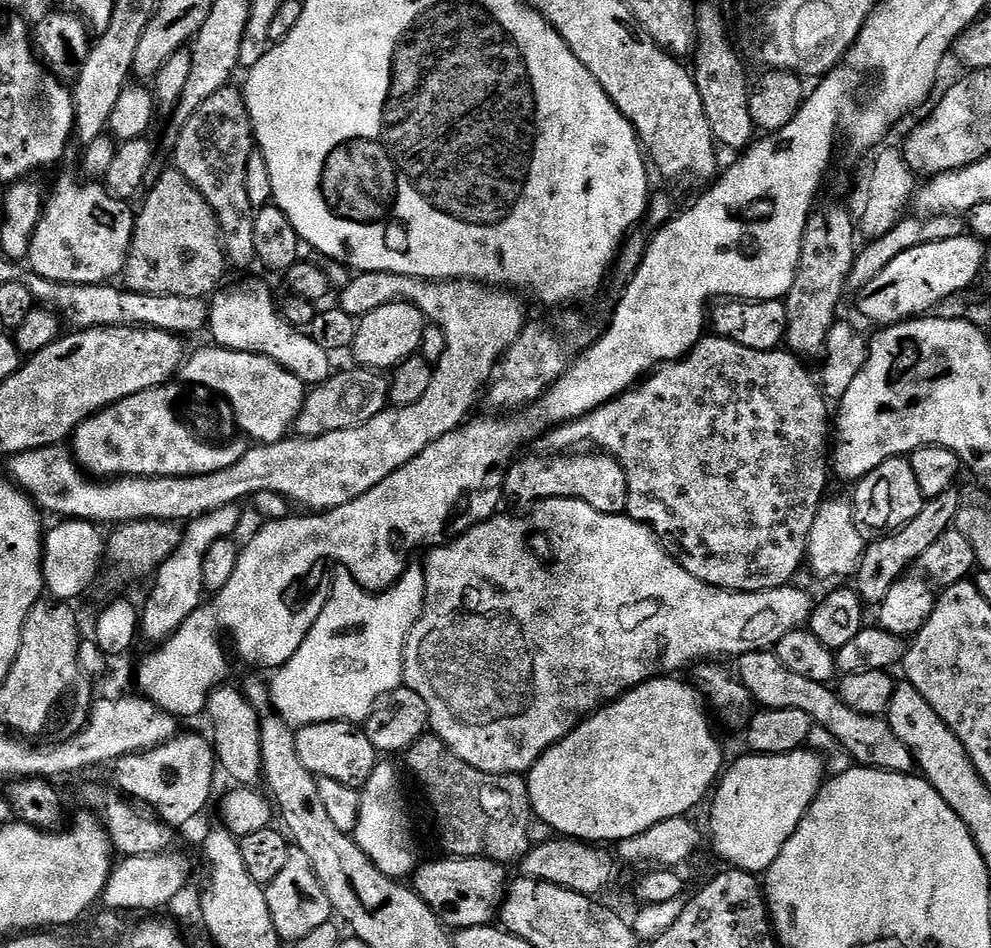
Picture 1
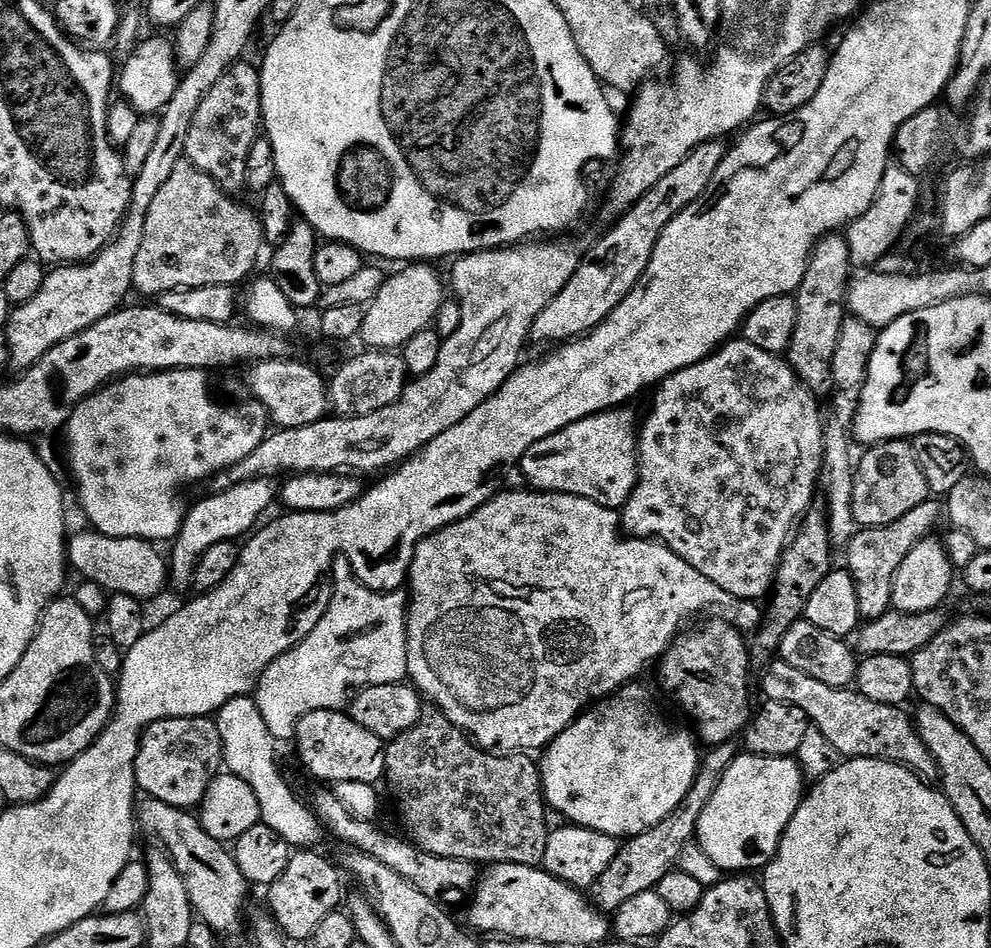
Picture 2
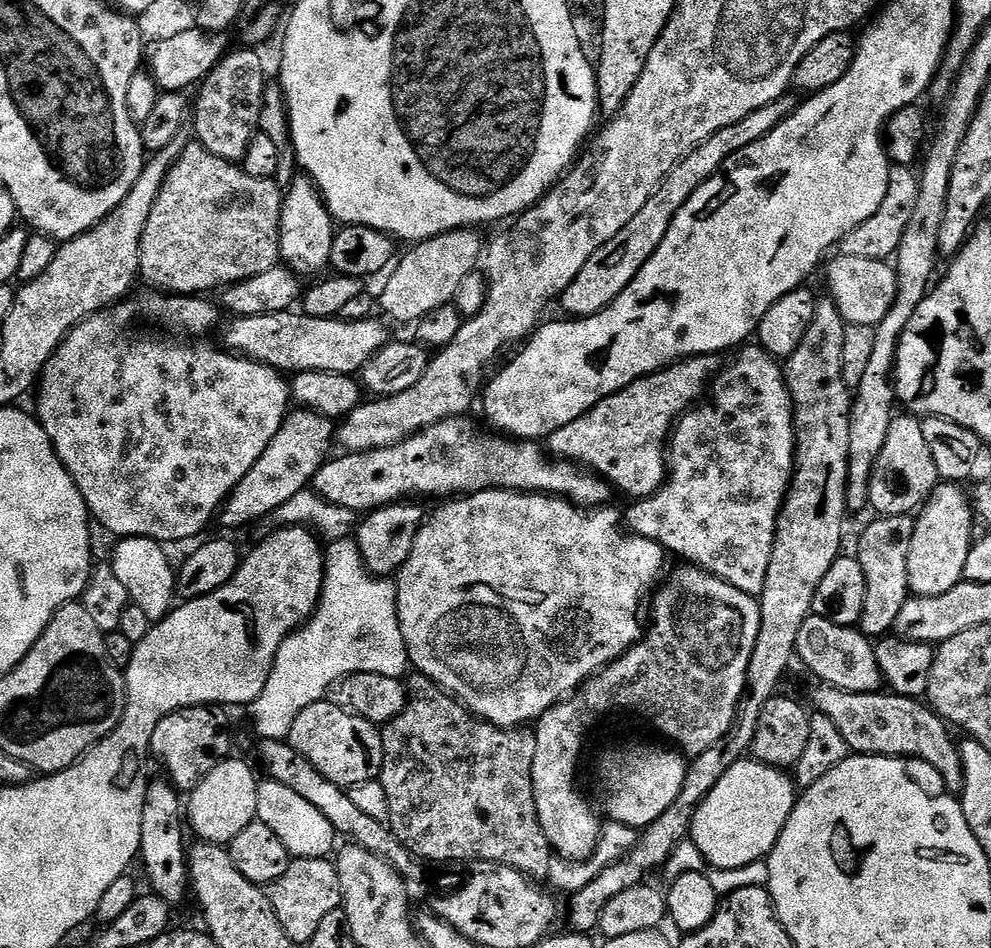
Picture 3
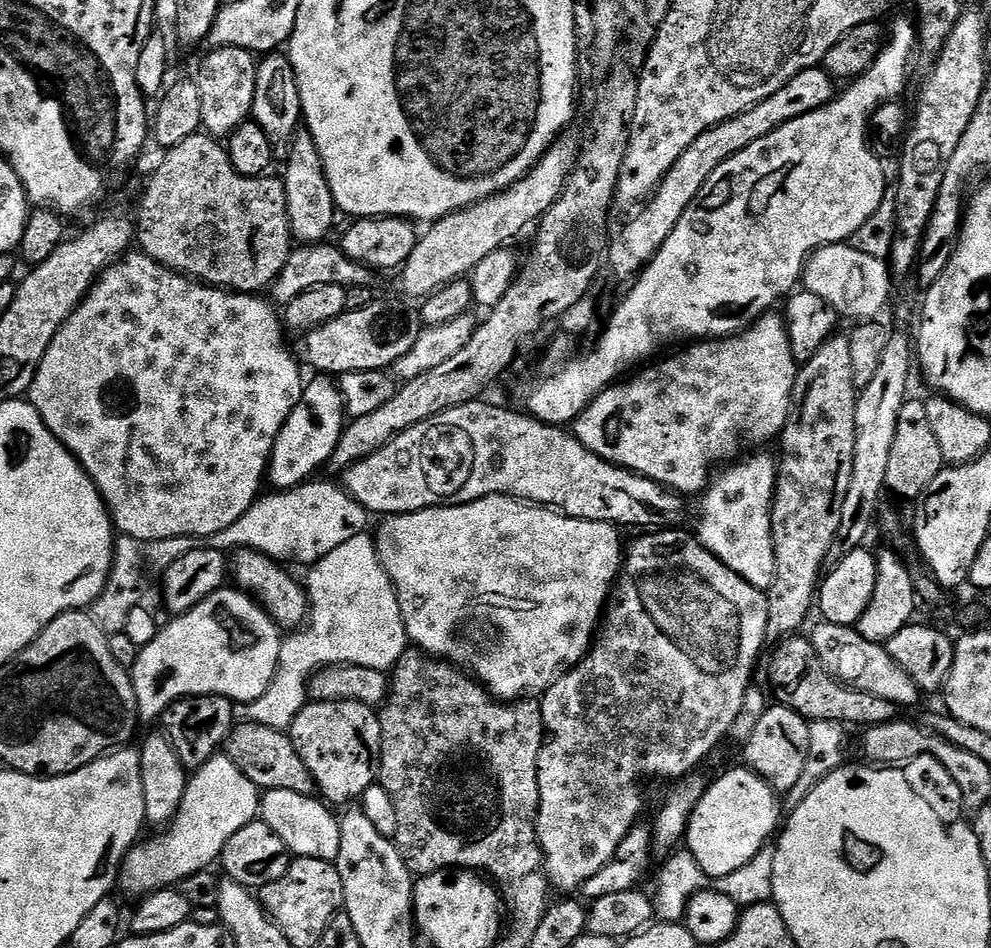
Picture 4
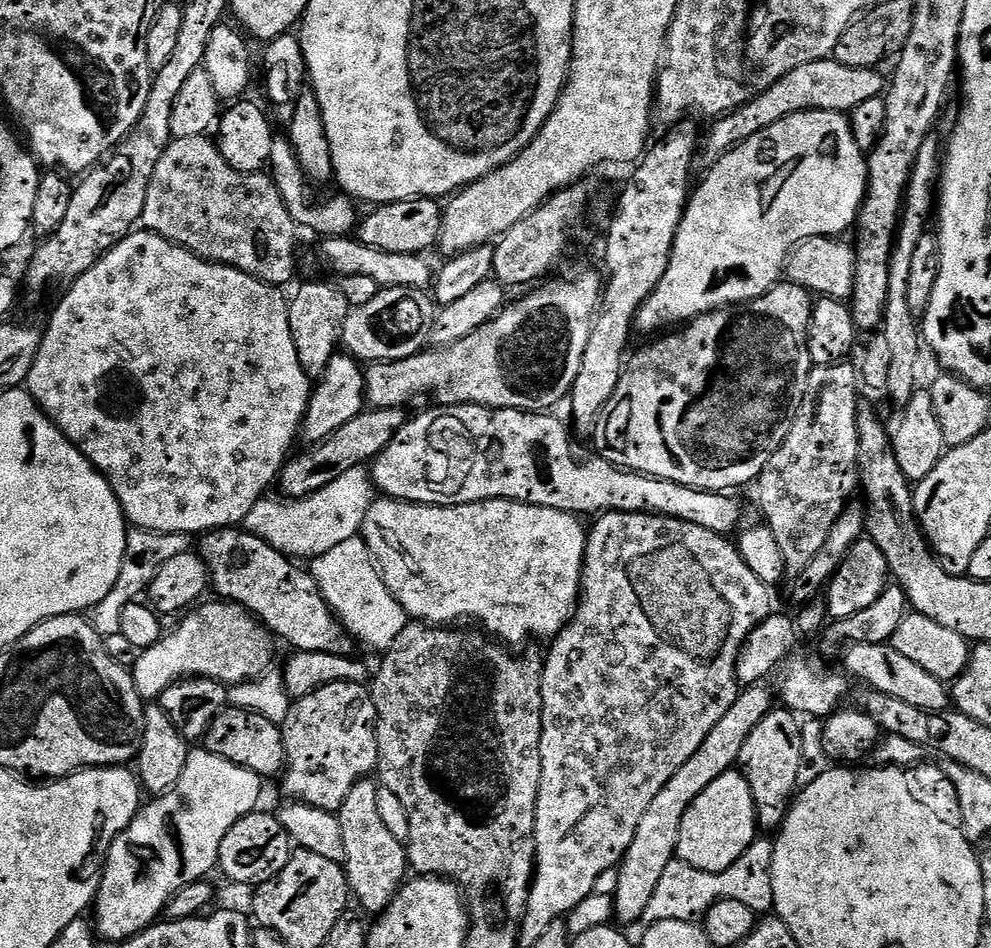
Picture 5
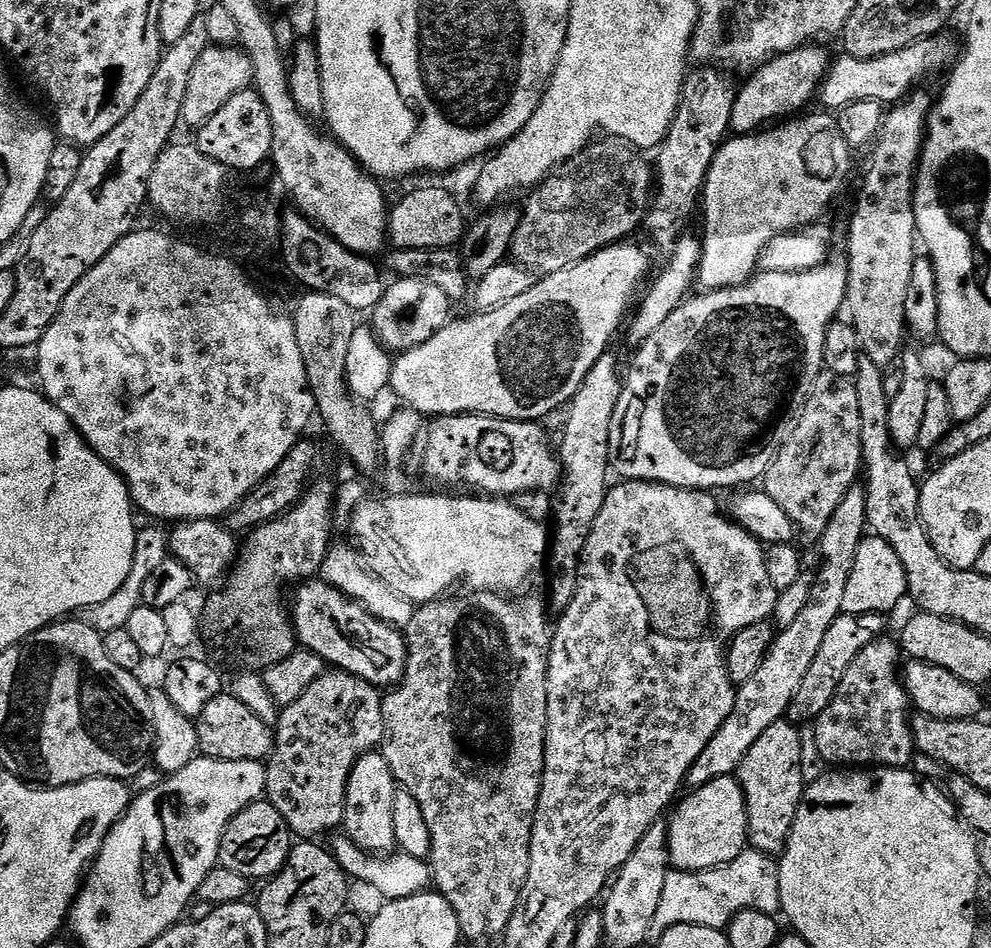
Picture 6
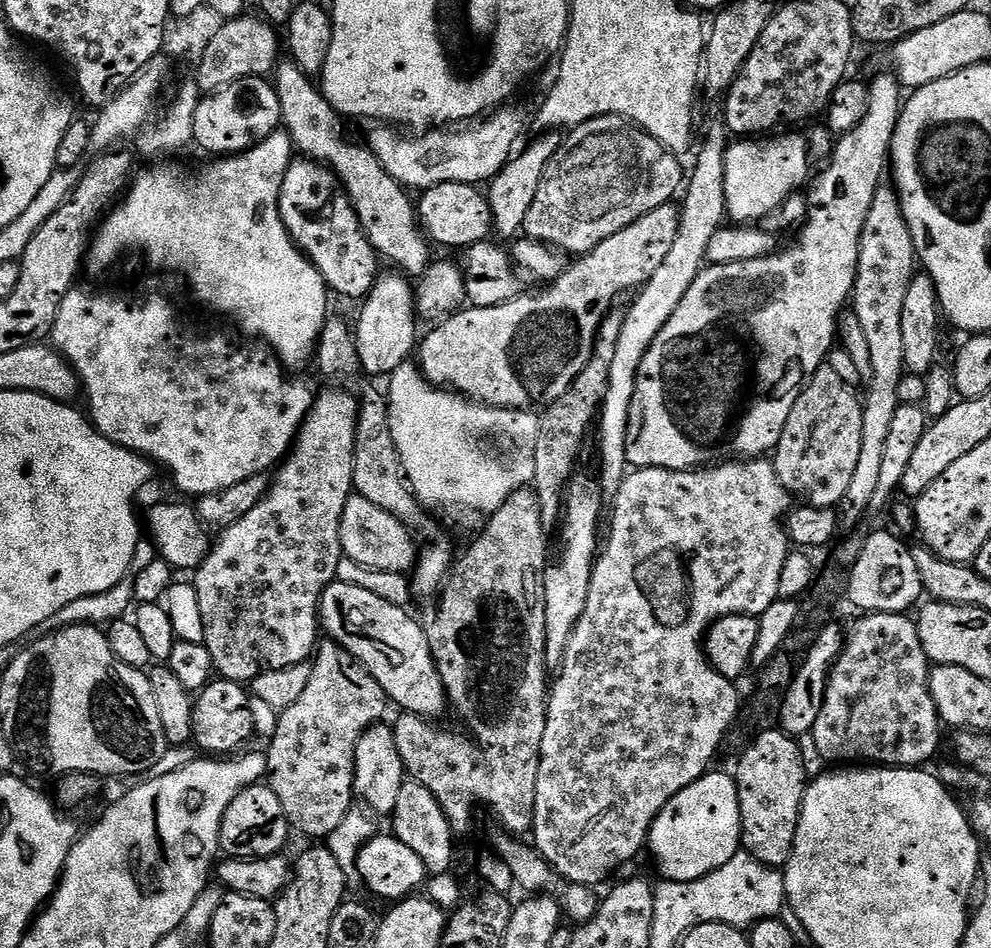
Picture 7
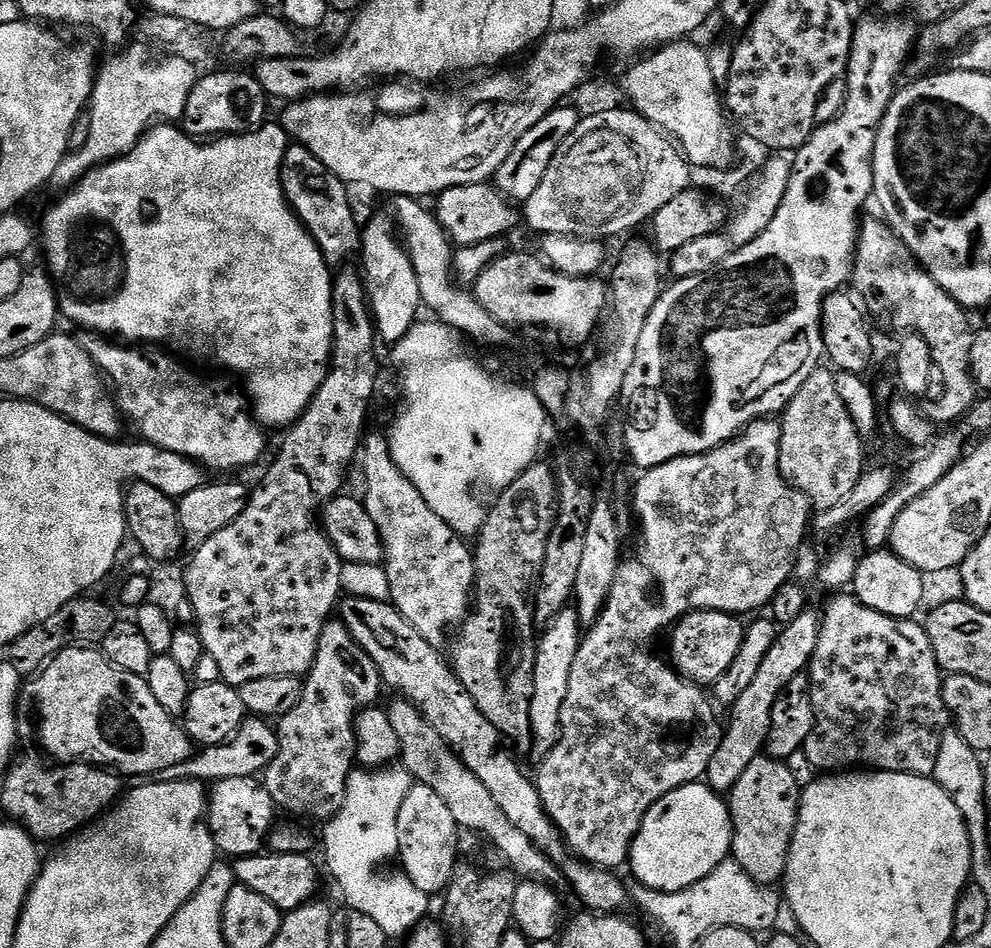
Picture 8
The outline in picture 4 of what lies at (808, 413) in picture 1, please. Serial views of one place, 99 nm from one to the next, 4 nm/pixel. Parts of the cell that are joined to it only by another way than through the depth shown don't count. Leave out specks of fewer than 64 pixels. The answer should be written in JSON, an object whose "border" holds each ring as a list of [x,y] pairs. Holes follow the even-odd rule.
{"border":[[[756,450],[748,455],[721,467],[704,489],[699,497],[700,521],[696,524],[694,535],[703,548],[718,558],[718,562],[730,566],[730,570],[746,578],[750,586],[766,590],[774,582],[776,573],[772,541],[772,494],[776,489],[778,460],[775,455],[767,456],[764,450]]]}

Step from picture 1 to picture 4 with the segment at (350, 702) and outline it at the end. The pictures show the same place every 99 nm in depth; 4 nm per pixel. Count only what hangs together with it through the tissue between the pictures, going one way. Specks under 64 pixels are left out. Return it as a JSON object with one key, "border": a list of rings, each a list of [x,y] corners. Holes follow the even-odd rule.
{"border":[[[363,534],[347,540],[342,546],[338,546],[336,550],[330,551],[330,554],[311,565],[307,572],[306,591],[310,607],[306,613],[306,623],[283,637],[278,670],[266,694],[249,704],[235,705],[234,716],[237,721],[270,726],[279,732],[291,729],[296,715],[309,703],[308,683],[318,669],[328,668],[332,664],[353,664],[388,672],[396,667],[402,654],[410,647],[408,631],[396,597],[396,587],[392,585],[392,579],[382,566],[380,555],[376,552],[376,541],[371,535]]]}

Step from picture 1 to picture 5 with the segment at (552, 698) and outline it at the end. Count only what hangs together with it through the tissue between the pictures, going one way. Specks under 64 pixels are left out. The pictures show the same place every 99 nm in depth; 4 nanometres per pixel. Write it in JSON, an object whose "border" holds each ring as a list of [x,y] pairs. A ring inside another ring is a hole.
{"border":[[[376,498],[366,514],[362,539],[366,542],[390,594],[403,606],[413,621],[437,626],[456,626],[464,622],[460,620],[477,620],[481,624],[477,625],[489,637],[513,646],[512,644],[526,643],[531,636],[537,636],[545,642],[551,641],[566,627],[572,613],[576,611],[580,599],[580,576],[584,573],[584,551],[588,541],[588,532],[580,525],[580,520],[579,515],[571,512],[559,512],[553,508],[523,504],[517,500],[483,500],[477,504],[455,504],[452,508],[443,508],[437,504],[411,504],[405,500]]]}

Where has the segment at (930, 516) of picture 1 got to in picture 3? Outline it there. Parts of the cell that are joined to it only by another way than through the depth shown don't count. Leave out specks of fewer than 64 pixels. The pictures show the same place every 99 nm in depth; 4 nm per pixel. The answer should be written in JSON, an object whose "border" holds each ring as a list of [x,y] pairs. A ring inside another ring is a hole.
{"border":[[[882,516],[873,521],[873,524],[865,526],[854,552],[856,561],[862,566],[866,586],[866,602],[862,606],[862,618],[858,628],[869,638],[884,638],[893,631],[899,611],[910,598],[908,555],[910,538],[914,538],[916,529],[916,516]]]}

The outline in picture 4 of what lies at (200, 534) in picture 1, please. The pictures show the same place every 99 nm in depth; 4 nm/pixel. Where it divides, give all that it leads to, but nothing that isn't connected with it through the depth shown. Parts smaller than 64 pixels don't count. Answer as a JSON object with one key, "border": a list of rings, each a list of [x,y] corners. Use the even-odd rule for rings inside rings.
{"border":[[[328,374],[313,375],[313,380],[309,379],[304,386],[304,393],[298,402],[298,406],[294,406],[294,410],[290,410],[290,418],[286,418],[286,422],[282,426],[282,430],[278,434],[278,438],[274,442],[274,450],[272,457],[268,459],[268,467],[266,469],[267,483],[273,489],[283,490],[298,487],[305,481],[311,481],[319,468],[323,469],[327,465],[329,458],[336,452],[336,447],[340,441],[340,436],[346,427],[346,413],[344,411],[344,399],[340,393],[337,381]]]}

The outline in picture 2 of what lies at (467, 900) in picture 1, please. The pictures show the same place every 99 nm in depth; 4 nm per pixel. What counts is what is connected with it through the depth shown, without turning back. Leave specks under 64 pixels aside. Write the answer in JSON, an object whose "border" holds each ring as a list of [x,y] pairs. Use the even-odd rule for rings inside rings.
{"border":[[[320,786],[316,793],[310,799],[311,807],[316,813],[316,819],[320,821],[325,829],[328,828],[341,840],[344,844],[349,844],[349,849],[366,854],[370,858],[376,858],[378,862],[382,862],[382,866],[390,866],[390,870],[394,870],[394,874],[402,874],[402,878],[406,878],[406,882],[410,882],[414,886],[414,890],[426,894],[426,898],[437,902],[445,902],[444,900],[453,900],[454,903],[463,905],[465,901],[471,897],[476,891],[478,883],[478,868],[471,860],[459,860],[458,858],[438,858],[434,854],[430,854],[426,850],[422,850],[417,844],[411,840],[400,836],[387,836],[382,829],[379,828],[379,823],[363,820],[362,818],[354,818],[354,814],[347,812],[344,807],[338,802],[335,791],[329,790],[327,787]]]}

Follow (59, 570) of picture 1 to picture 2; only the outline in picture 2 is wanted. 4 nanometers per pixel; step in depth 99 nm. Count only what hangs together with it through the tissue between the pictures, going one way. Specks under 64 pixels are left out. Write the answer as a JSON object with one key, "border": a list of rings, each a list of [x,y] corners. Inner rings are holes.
{"border":[[[87,530],[88,532],[80,532],[76,537],[67,541],[68,563],[73,573],[77,572],[78,577],[85,581],[92,581],[98,587],[103,588],[105,593],[133,596],[138,601],[148,602],[152,600],[160,591],[163,590],[164,584],[169,583],[168,574],[169,561],[159,552],[157,545],[151,540],[139,540],[138,538],[110,538],[103,536],[95,530]]]}

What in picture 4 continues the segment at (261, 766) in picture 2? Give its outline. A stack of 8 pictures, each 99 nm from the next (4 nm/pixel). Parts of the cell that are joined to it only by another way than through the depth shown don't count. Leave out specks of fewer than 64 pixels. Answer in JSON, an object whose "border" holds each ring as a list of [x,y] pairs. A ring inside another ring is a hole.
{"border":[[[267,790],[260,797],[259,819],[263,820],[266,826],[270,826],[270,830],[274,830],[274,834],[278,834],[282,842],[286,842],[289,853],[293,857],[305,856],[306,858],[335,861],[338,820],[335,815],[332,817],[331,811],[333,812],[333,809],[315,795],[294,794],[294,790]]]}

